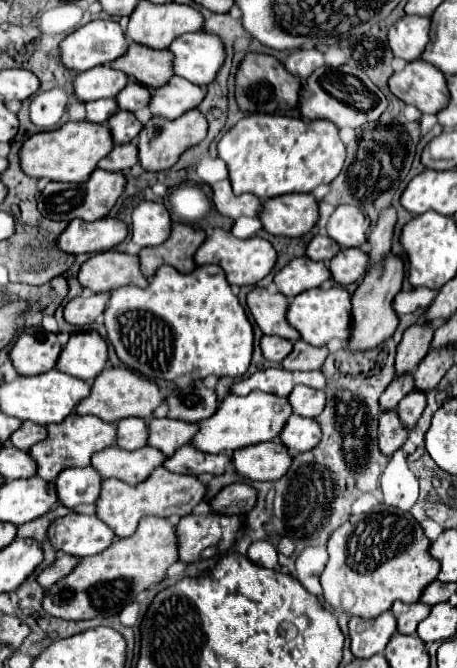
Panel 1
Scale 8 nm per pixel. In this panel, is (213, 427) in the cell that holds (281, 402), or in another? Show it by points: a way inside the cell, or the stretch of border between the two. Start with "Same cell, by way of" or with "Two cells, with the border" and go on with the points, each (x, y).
Same cell, by way of (248, 406), (234, 419)

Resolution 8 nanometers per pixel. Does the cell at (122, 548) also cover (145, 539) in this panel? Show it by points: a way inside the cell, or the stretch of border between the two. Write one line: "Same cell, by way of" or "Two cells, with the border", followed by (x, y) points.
Same cell, by way of (134, 548)

